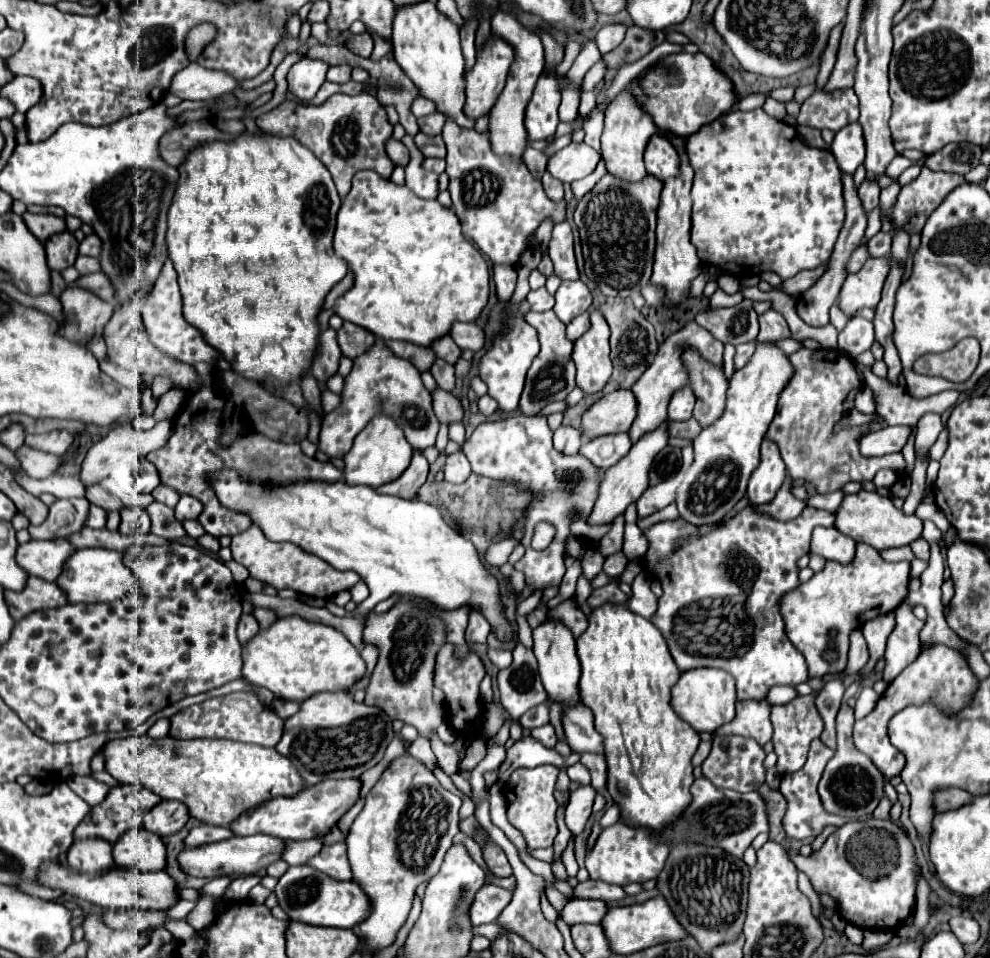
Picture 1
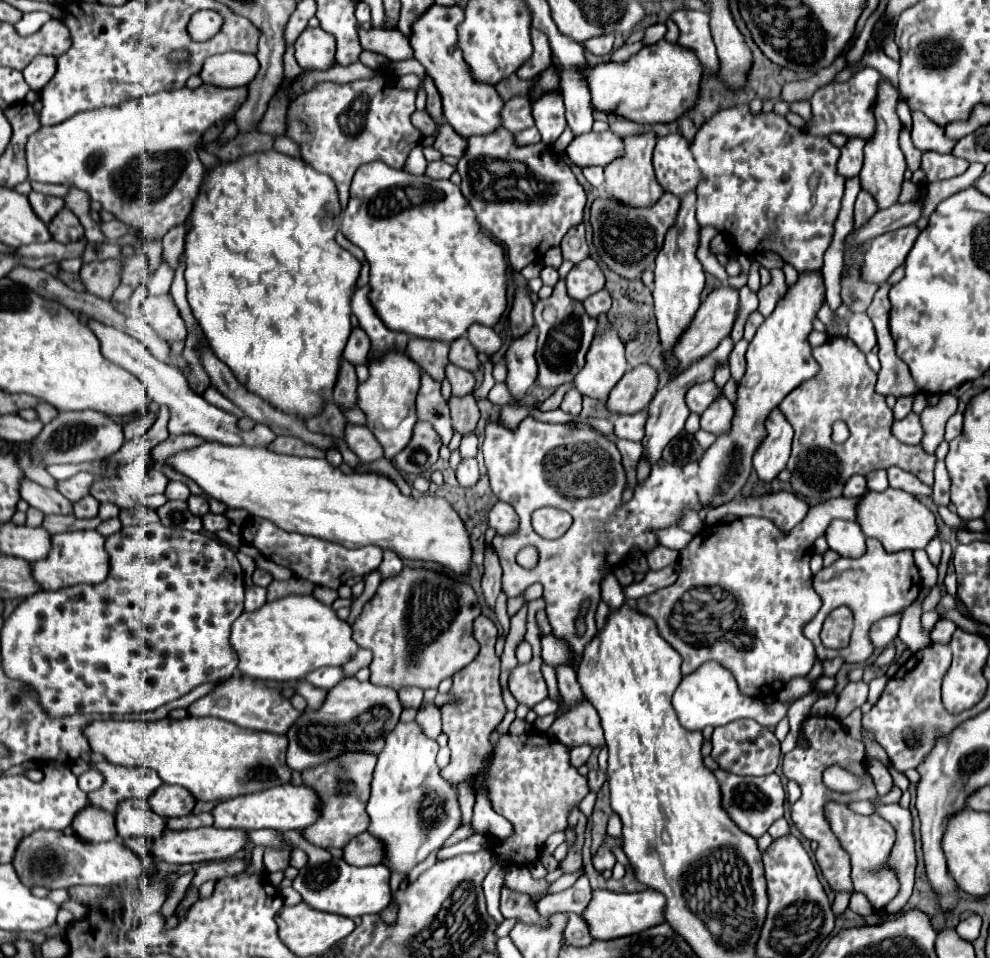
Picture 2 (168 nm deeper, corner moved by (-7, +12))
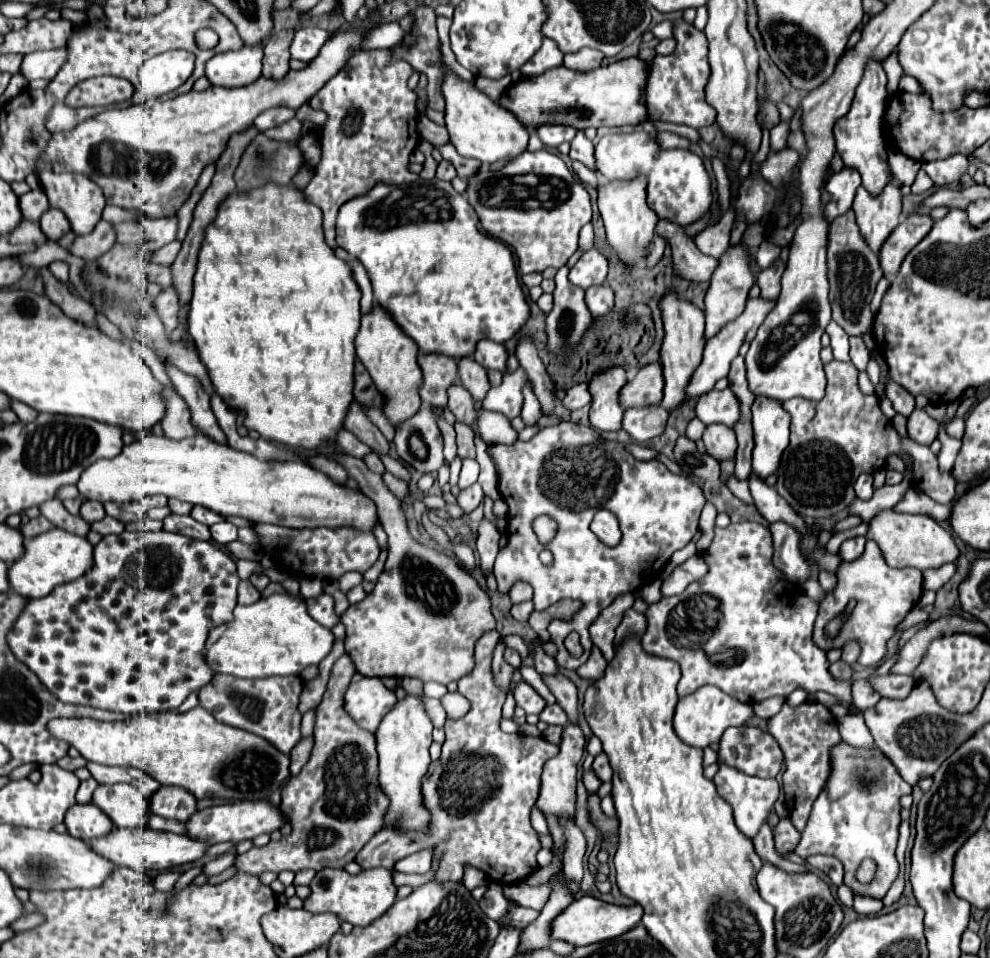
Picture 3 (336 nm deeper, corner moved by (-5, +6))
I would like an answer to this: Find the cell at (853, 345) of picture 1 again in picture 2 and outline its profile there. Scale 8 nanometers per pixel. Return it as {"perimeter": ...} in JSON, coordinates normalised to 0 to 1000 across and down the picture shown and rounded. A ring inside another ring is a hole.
{"perimeter":[[[871,326],[871,328],[865,328],[857,334],[857,353],[873,367],[877,370],[883,361],[885,361],[885,349],[883,349],[883,342],[881,342],[881,336],[877,334],[877,330]]]}

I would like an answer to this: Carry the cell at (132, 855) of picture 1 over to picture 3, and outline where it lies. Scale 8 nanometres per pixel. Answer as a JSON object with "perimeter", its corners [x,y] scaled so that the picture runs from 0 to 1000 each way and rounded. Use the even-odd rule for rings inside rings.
{"perimeter":[[[131,818],[99,820],[93,837],[107,848],[117,864],[145,864],[149,852],[149,835]]]}

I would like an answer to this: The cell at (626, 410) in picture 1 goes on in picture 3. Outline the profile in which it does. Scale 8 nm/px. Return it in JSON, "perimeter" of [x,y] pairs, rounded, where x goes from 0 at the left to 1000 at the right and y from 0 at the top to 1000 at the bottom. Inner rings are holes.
{"perimeter":[[[659,378],[648,382],[644,390],[636,399],[632,399],[624,420],[628,420],[630,428],[657,424],[669,418],[669,405],[671,405],[669,382],[667,378]]]}

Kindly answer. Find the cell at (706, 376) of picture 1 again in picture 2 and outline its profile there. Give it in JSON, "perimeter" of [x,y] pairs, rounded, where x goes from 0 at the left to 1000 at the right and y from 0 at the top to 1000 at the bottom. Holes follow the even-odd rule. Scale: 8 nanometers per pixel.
{"perimeter":[[[727,413],[727,418],[723,418],[723,420],[709,432],[707,445],[709,445],[709,449],[727,455],[727,453],[733,453],[733,451],[737,449],[737,445],[739,445],[739,434],[741,434],[739,422],[737,422],[731,413]]]}

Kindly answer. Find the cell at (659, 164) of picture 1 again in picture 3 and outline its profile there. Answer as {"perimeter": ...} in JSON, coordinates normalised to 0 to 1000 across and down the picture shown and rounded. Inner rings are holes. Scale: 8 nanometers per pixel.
{"perimeter":[[[691,154],[667,157],[655,182],[655,213],[665,228],[685,232],[687,236],[707,230],[719,213],[719,192],[709,167]]]}

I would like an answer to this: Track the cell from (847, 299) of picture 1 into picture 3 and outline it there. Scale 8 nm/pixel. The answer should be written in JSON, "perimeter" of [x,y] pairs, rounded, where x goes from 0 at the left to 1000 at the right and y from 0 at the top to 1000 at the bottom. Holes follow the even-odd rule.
{"perimeter":[[[921,223],[905,236],[905,240],[899,244],[899,248],[895,248],[891,261],[887,263],[893,288],[903,288],[907,284],[915,265],[939,242],[941,234],[943,232],[937,223]]]}

